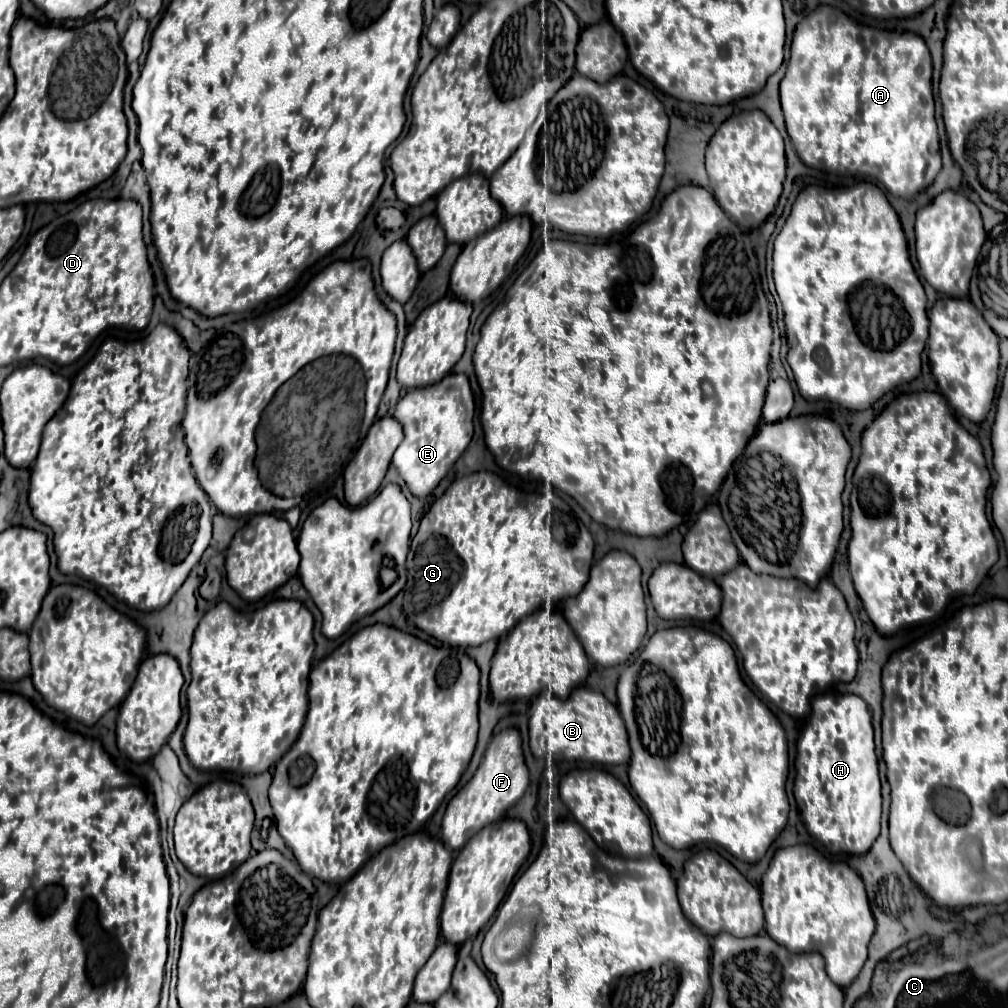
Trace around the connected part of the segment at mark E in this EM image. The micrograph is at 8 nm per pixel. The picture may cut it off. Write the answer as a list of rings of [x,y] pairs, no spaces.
[[[447,375],[437,385],[411,389],[395,407],[393,417],[403,425],[405,439],[393,455],[393,465],[409,491],[425,499],[449,473],[473,437],[473,393],[467,375]]]

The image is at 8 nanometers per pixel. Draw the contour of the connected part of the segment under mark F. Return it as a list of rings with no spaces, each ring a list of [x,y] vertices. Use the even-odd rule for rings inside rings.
[[[515,729],[501,731],[497,737],[491,739],[475,777],[447,805],[441,823],[443,843],[453,851],[459,851],[479,829],[499,821],[505,815],[505,811],[523,797],[527,785],[529,785],[529,771],[523,759],[519,733]]]

